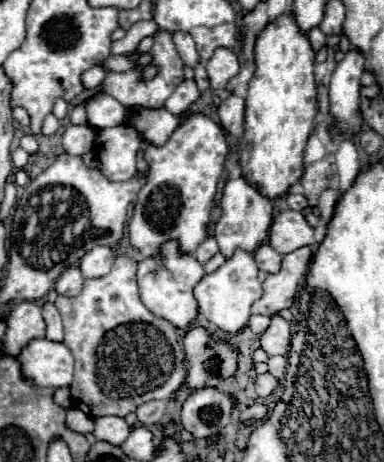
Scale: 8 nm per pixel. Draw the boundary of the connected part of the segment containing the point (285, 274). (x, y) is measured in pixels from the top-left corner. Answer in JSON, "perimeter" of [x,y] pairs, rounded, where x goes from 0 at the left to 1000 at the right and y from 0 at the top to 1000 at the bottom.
{"perimeter":[[[773,539],[768,548],[753,548],[737,556],[737,578],[716,595],[695,595],[685,613],[685,643],[664,652],[654,665],[654,677],[680,682],[716,682],[737,669],[753,669],[763,660],[763,643],[773,639],[773,621],[789,608],[799,578],[810,561],[810,539]]]}

